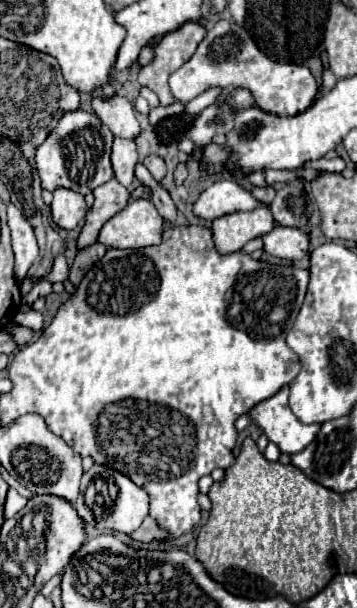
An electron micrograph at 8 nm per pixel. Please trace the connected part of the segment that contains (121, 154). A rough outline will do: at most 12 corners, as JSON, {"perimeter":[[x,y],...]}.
{"perimeter":[[115,138],[111,162],[115,178],[135,180],[137,146]]}

